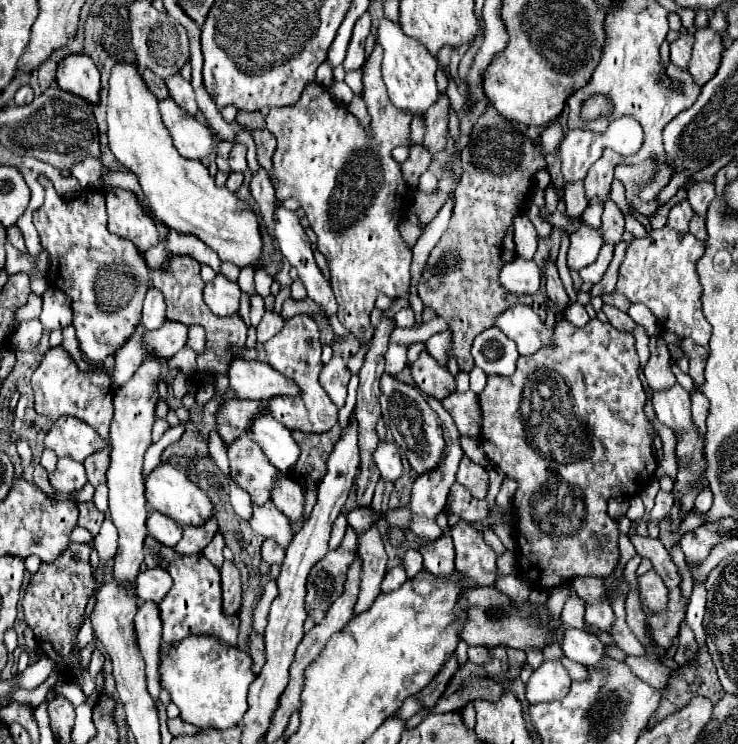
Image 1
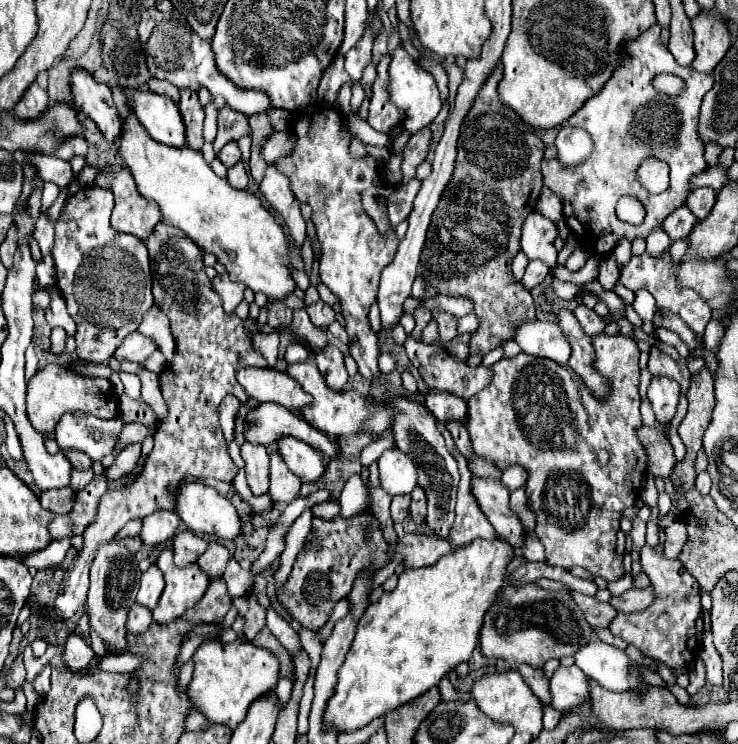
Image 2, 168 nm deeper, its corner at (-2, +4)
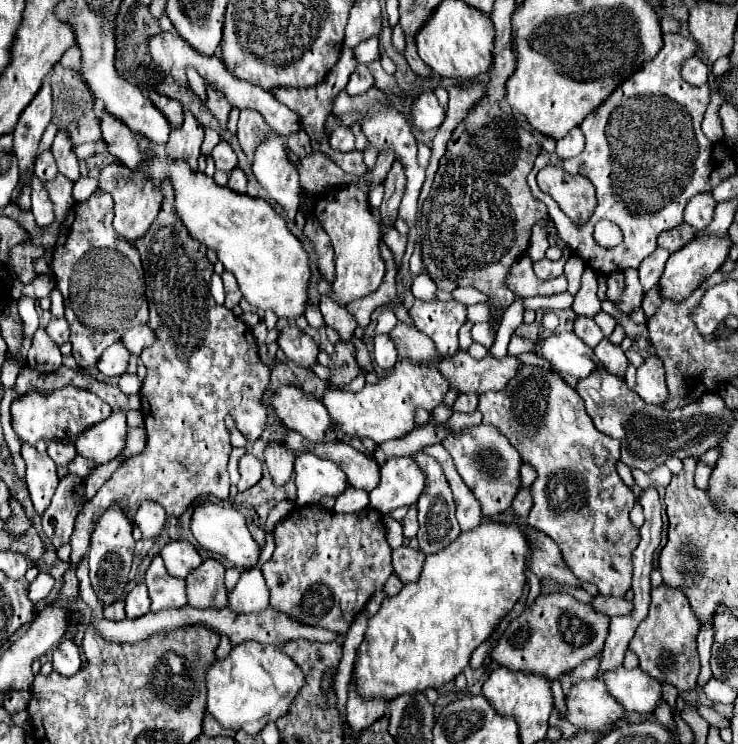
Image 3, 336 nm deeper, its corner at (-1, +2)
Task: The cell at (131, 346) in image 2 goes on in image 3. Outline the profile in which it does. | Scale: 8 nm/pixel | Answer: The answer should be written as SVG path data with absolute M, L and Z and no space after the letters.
M115 343L111 347L105 349L105 353L101 355L101 359L97 361L97 371L103 377L117 377L123 375L127 369L127 361L131 355L127 355L127 351L123 349L123 345Z

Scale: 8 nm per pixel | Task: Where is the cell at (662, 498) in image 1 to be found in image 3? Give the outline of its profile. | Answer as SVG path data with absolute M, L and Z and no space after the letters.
M659 465L647 474L647 487L645 489L649 487L667 487L669 481L671 481L671 471L665 465Z

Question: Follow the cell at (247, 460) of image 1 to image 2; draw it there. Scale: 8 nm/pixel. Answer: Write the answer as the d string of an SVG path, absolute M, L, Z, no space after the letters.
M244 443L240 447L240 455L246 463L246 481L254 495L268 493L268 469L270 469L270 453L264 445Z

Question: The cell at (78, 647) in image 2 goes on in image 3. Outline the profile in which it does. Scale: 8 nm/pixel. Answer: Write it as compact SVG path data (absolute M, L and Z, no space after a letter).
M63 639L53 651L53 667L61 675L75 675L81 667L79 649L71 639Z

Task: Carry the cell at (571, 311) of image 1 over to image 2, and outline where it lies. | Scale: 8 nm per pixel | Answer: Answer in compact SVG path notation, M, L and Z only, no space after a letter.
M580 303L580 305L574 309L574 315L576 315L576 319L580 321L582 329L584 329L590 337L592 337L592 335L602 333L602 331L604 331L604 327L606 327L606 323L602 321L602 317L600 317L600 315L596 315L596 311L588 309L584 303Z

